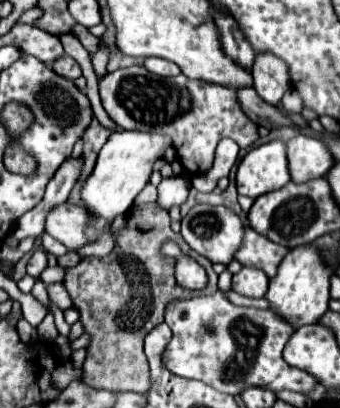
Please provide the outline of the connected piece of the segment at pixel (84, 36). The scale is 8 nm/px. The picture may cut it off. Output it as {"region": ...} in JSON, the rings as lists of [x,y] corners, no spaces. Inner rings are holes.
{"region":[[[75,25],[73,29],[71,29],[71,33],[89,49],[89,53],[93,55],[93,51],[95,51],[95,47],[97,47],[97,37],[93,37],[85,27],[81,27],[81,25]]]}

